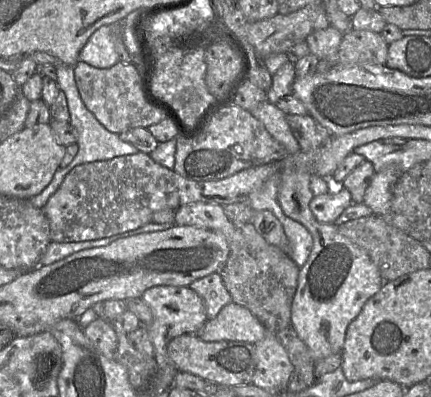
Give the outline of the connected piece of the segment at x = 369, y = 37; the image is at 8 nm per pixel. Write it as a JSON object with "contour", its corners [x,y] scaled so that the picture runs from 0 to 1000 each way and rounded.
{"contour":[[[812,71],[794,88],[780,134],[740,151],[733,181],[749,184],[840,161],[893,164],[900,113],[882,83]]]}

